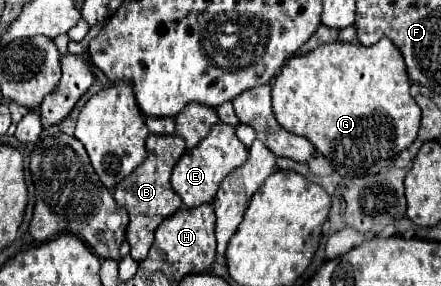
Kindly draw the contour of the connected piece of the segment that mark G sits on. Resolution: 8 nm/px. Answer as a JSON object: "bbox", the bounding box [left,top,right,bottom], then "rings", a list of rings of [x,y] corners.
{"bbox":[273,38,421,176],"rings":[[[389,38],[373,46],[333,42],[305,56],[289,58],[273,82],[273,114],[291,134],[305,136],[341,176],[367,176],[393,168],[393,160],[417,138],[421,110],[409,94],[409,76],[401,52]]]}

